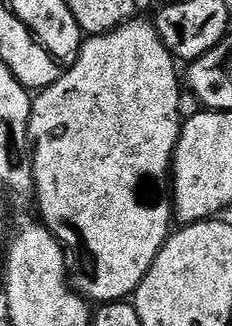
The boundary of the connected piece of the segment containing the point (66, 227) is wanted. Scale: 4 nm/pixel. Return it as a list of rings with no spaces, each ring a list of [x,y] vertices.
[[[132,19],[107,33],[88,36],[80,44],[77,59],[73,67],[68,69],[67,74],[57,79],[57,83],[53,83],[48,89],[42,90],[31,102],[27,139],[33,154],[33,172],[39,209],[43,212],[41,221],[63,246],[63,258],[67,261],[67,276],[72,289],[95,303],[110,303],[130,298],[141,283],[141,279],[145,279],[149,267],[153,267],[153,259],[157,259],[161,247],[166,243],[173,229],[173,189],[169,184],[169,174],[181,128],[179,116],[181,77],[180,74],[179,77],[175,74],[176,58],[171,56],[171,52],[159,38],[154,24],[150,20],[143,20],[147,19]]]

